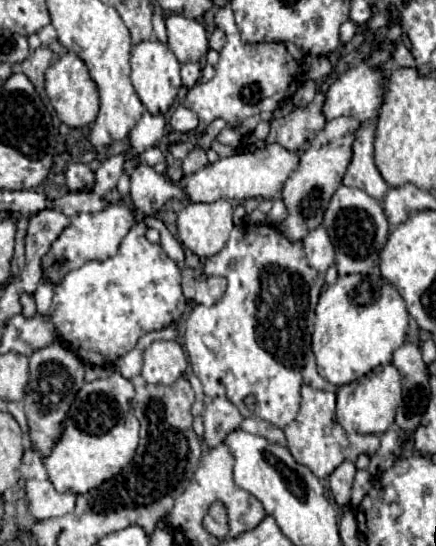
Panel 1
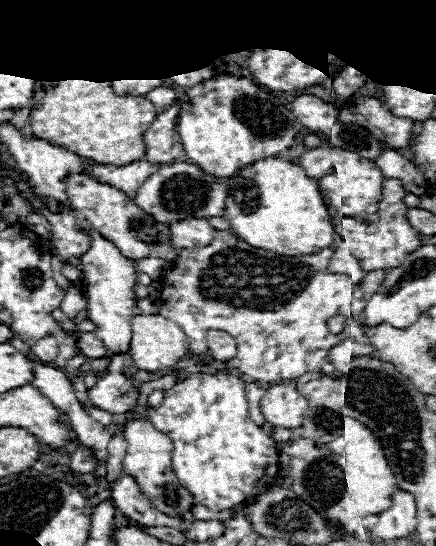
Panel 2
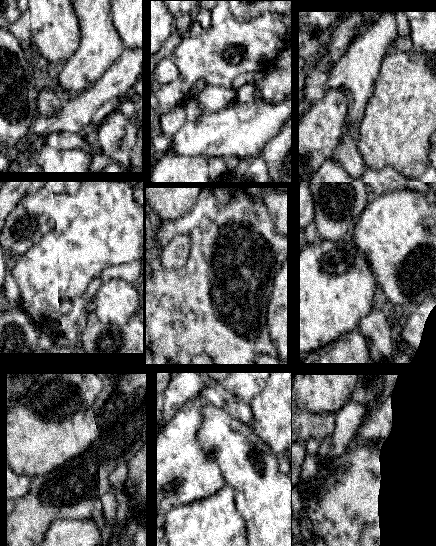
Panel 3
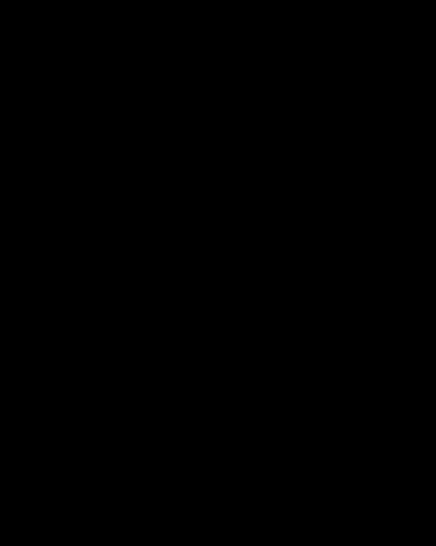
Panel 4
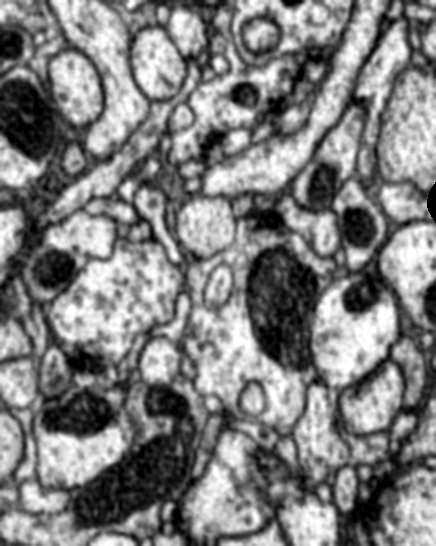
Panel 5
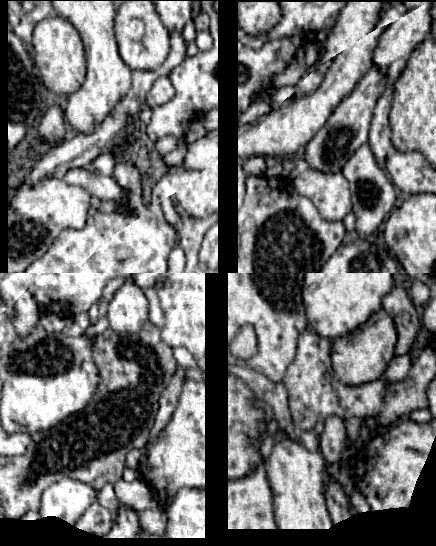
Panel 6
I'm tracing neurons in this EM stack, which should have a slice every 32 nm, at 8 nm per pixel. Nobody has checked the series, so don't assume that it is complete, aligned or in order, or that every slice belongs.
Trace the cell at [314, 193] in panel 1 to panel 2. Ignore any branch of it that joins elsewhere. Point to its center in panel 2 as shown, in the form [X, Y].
[115, 216]

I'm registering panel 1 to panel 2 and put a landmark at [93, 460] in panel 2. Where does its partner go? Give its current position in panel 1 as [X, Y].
[79, 182]

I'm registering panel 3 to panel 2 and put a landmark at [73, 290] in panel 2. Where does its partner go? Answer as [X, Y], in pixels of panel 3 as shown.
[226, 96]

